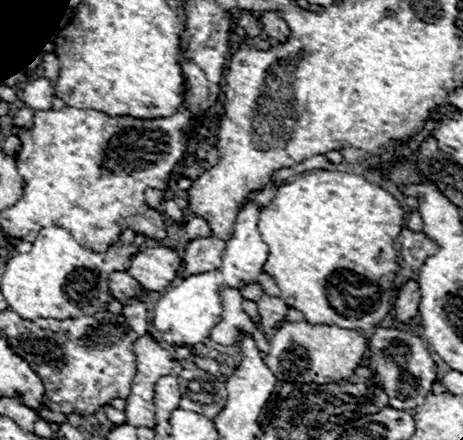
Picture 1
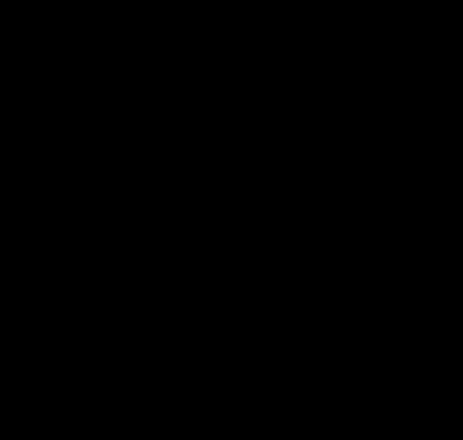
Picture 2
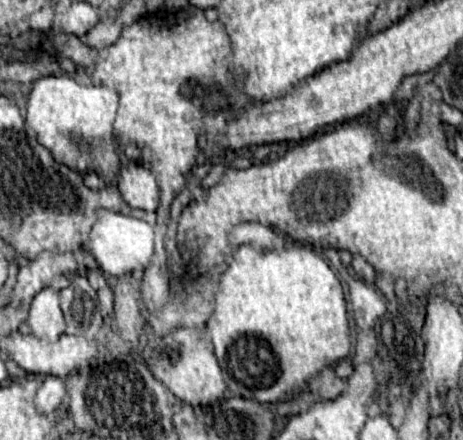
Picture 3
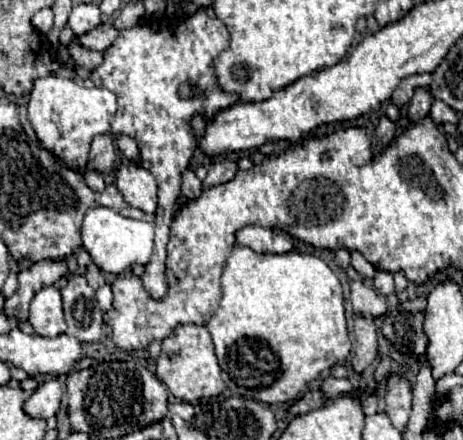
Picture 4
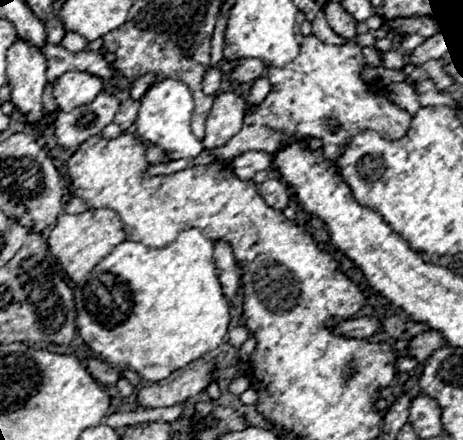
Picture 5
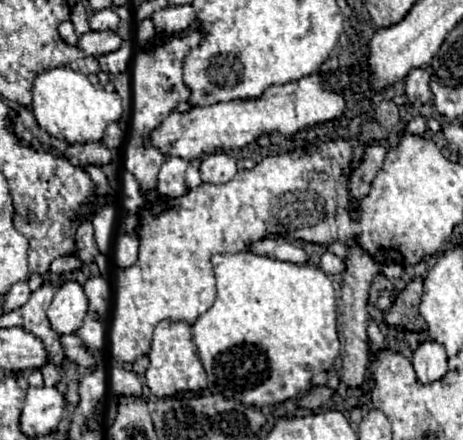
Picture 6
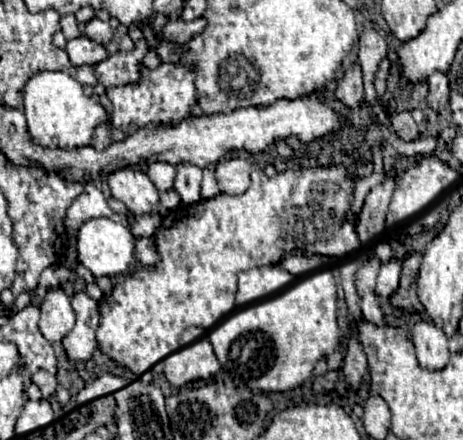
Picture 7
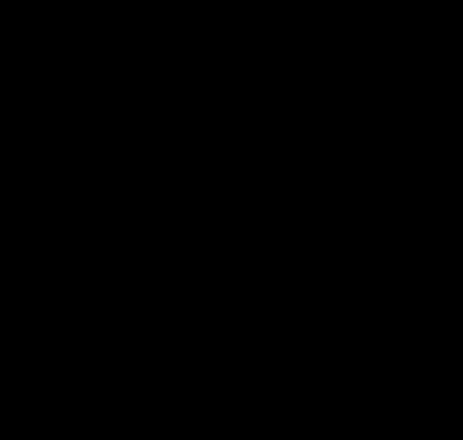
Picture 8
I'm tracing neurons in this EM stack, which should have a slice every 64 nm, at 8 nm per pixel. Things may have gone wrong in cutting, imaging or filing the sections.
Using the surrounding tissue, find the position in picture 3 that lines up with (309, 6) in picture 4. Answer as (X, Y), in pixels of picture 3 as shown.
(309, 6)

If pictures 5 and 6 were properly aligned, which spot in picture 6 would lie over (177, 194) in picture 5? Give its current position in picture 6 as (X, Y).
(170, 260)

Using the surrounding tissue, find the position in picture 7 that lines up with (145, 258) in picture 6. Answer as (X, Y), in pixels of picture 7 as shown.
(171, 270)

